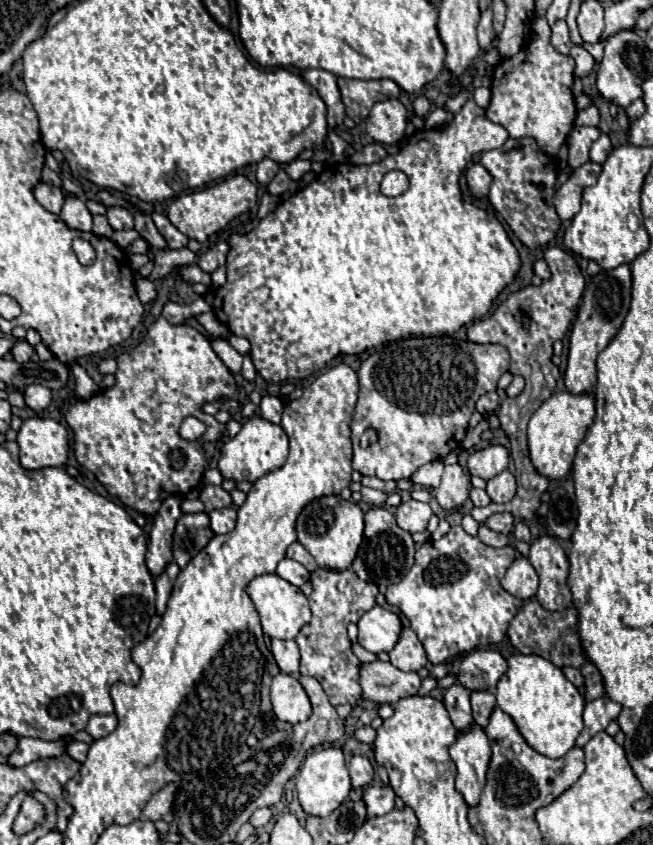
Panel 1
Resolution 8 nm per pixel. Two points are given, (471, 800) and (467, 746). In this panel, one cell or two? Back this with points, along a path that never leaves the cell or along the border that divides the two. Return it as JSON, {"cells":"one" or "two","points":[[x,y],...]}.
{"cells":"one","points":[[457,749]]}

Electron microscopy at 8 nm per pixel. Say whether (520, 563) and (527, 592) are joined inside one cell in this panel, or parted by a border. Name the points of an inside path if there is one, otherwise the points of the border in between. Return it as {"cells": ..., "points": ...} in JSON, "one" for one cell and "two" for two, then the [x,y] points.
{"cells":"one","points":[[524,576]]}

